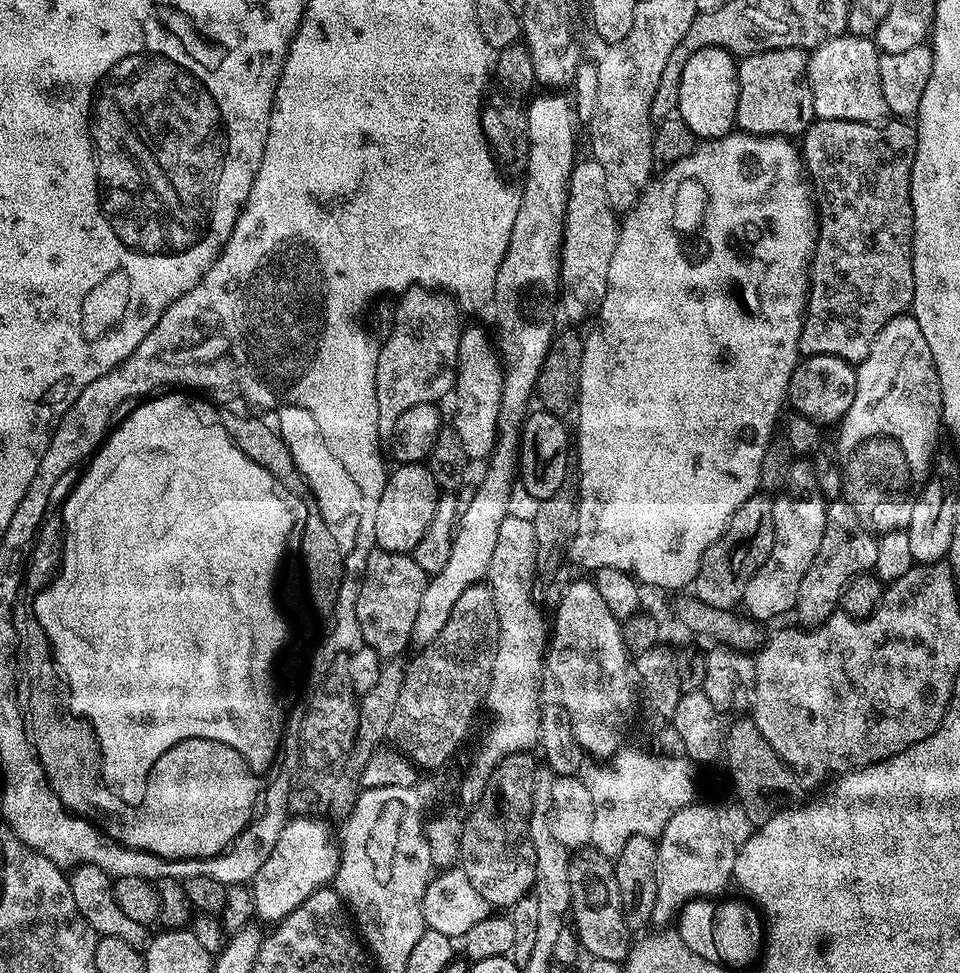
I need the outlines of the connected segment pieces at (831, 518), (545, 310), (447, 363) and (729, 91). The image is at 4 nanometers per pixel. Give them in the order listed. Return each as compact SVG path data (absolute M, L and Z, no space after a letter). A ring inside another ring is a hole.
M837 498L828 504L826 510L826 530L822 534L822 543L810 570L802 577L802 586L798 586L798 602L794 616L804 626L825 624L839 609L840 599L846 586L855 576L871 573L878 559L877 537L866 527L863 520L856 517L852 506L843 498Z
M544 94L548 96L540 96L532 105L527 105L526 111L528 113L528 137L530 138L530 154L528 155L528 171L523 177L524 192L519 193L520 205L518 206L518 218L514 218L514 230L510 234L510 242L506 246L506 254L502 258L502 262L498 266L498 274L494 282L494 294L492 295L492 304L496 308L496 332L494 328L494 336L498 341L498 351L502 357L502 367L504 369L504 381L502 382L502 402L500 403L500 413L498 414L498 426L496 427L496 449L492 451L492 455L486 461L488 469L484 472L484 477L480 480L480 485L476 488L476 493L468 500L468 505L463 505L462 511L458 516L458 523L456 525L456 532L452 536L452 545L450 546L450 559L446 561L446 566L442 566L442 570L438 570L438 574L429 576L428 585L426 590L422 590L422 599L418 605L418 614L414 617L414 630L412 631L413 645L425 646L434 642L434 638L438 637L442 629L445 627L446 621L449 619L450 610L454 607L454 602L461 597L462 593L467 590L472 584L481 583L487 577L488 567L490 566L490 558L494 558L494 546L498 543L498 526L502 526L502 522L509 515L508 507L510 506L510 494L512 493L514 485L518 480L518 453L520 451L520 428L524 425L524 417L530 411L530 405L533 403L534 393L536 390L536 383L538 382L538 374L542 370L542 358L546 358L546 350L550 350L550 342L553 336L558 331L556 325L556 316L558 320L558 297L560 294L560 244L564 240L564 215L567 212L568 206L568 179L572 173L572 165L578 159L576 153L576 132L572 129L572 108L568 105L568 100L564 94Z
M426 288L424 301L424 344L420 340L400 340L399 331L389 331L378 348L376 363L376 397L378 398L378 434L395 437L398 418L410 406L436 404L456 387L458 342L462 331L461 309L455 299L443 290Z
M703 48L690 54L682 66L676 112L701 141L717 140L733 131L739 89L737 57L724 48Z

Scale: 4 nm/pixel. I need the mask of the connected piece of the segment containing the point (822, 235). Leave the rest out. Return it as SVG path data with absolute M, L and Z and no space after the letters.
M896 118L893 124L864 123L862 121L838 121L813 119L812 124L802 133L802 155L806 167L806 175L814 193L814 203L818 213L818 231L816 249L812 255L810 269L810 287L808 290L808 311L804 313L804 325L800 335L800 355L806 356L837 356L856 366L870 354L878 334L894 318L905 315L911 309L914 298L914 266L912 265L912 167L916 157L916 130L911 123Z

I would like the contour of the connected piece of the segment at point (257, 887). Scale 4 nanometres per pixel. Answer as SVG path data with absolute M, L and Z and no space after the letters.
M292 818L285 823L270 858L266 858L262 870L258 870L256 877L250 881L259 919L271 922L284 920L299 904L306 902L310 894L335 881L340 854L334 840L332 844L327 830L320 823L316 818Z

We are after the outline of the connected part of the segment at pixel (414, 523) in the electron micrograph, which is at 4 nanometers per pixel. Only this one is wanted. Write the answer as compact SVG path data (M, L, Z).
M427 463L396 464L388 473L386 490L382 490L378 498L378 510L374 510L374 538L376 547L387 552L402 552L411 554L422 542L422 534L430 530L430 522L434 522L434 510L438 506L442 490L436 485L434 474L429 470Z

